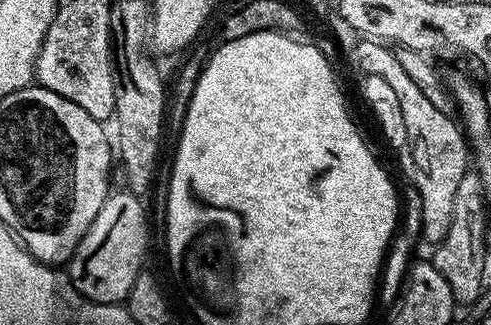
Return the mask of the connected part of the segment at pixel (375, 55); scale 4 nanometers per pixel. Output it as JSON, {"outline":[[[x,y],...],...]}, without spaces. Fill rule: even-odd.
{"outline":[[[361,39],[354,51],[354,57],[362,73],[380,75],[399,99],[405,118],[407,143],[410,151],[412,150],[412,164],[420,171],[414,185],[421,198],[420,231],[423,238],[429,240],[429,245],[441,244],[446,238],[446,230],[450,230],[454,214],[454,194],[458,191],[462,178],[470,171],[469,141],[461,125],[452,116],[442,114],[442,110],[435,108],[430,98],[426,98],[426,94],[418,90],[418,85],[410,79],[410,74],[406,74],[399,55],[387,43]]]}

